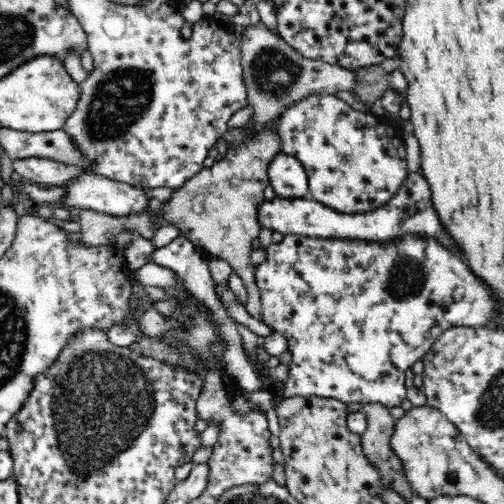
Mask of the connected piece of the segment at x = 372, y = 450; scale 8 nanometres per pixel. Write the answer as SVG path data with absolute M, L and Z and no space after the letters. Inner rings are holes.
M379 403L362 405L360 413L367 418L366 430L361 434L365 457L378 469L383 486L398 492L409 503L413 490L405 478L401 460L390 446L395 419L389 409Z

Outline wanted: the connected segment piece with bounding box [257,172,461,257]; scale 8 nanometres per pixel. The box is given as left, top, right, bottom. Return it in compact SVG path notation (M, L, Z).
M409 173L406 180L396 192L396 196L389 200L384 206L376 210L362 214L348 214L338 212L336 209L328 207L310 199L307 196L300 198L274 197L271 200L264 199L257 208L257 219L261 228L269 228L283 235L300 235L308 237L332 238L340 237L344 239L366 239L374 241L400 240L410 234L436 239L444 247L454 251L458 257L461 256L459 248L453 242L452 237L445 230L441 223L441 218L437 215L436 209L432 206L431 190L428 181L420 173Z

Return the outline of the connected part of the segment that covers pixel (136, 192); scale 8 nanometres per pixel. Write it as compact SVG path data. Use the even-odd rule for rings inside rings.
M86 172L82 176L74 178L68 186L60 187L66 189L64 200L62 200L63 206L94 210L112 216L130 216L130 214L151 211L148 208L148 202L150 202L151 197L147 188L138 188L128 183L110 180L106 176L100 176L92 172Z

